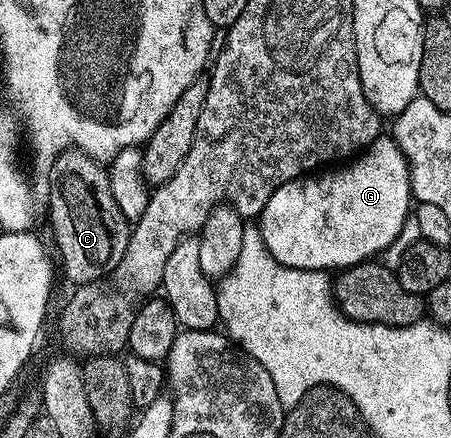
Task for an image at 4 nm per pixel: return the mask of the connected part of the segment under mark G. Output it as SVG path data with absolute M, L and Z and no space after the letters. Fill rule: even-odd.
M380 135L350 163L314 175L304 175L277 187L277 191L269 195L269 203L265 203L259 212L257 228L269 255L284 267L342 271L350 265L370 262L389 248L397 239L412 209L411 168L394 136Z

